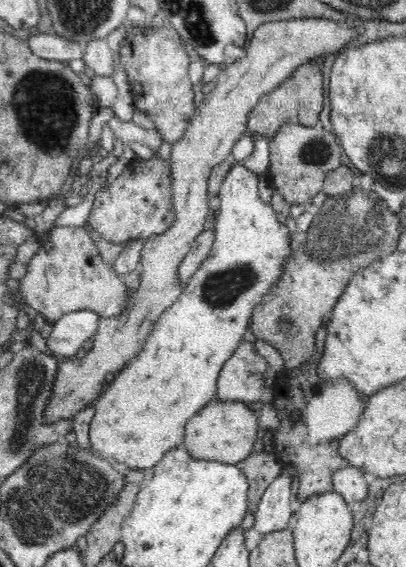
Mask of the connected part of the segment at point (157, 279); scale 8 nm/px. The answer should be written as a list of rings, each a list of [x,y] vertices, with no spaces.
[[[313,17],[311,19],[273,21],[262,24],[253,33],[253,37],[250,38],[245,47],[246,56],[244,58],[216,70],[214,76],[216,80],[215,87],[203,96],[203,101],[194,110],[194,115],[190,119],[189,127],[187,127],[183,137],[172,144],[170,153],[171,200],[173,200],[173,210],[175,210],[175,221],[165,233],[151,235],[144,242],[138,270],[140,285],[127,301],[125,311],[117,317],[100,318],[97,333],[93,337],[93,346],[84,358],[60,359],[56,378],[46,408],[42,413],[44,423],[55,423],[55,421],[61,421],[61,419],[69,419],[84,407],[92,404],[103,391],[105,375],[120,372],[128,364],[128,361],[132,360],[143,349],[145,340],[151,333],[154,323],[181,295],[183,286],[181,286],[181,281],[178,279],[177,268],[181,260],[191,250],[195,238],[208,228],[205,219],[207,219],[207,214],[211,210],[207,204],[209,197],[206,195],[209,174],[214,165],[230,160],[232,147],[246,130],[249,111],[257,106],[257,103],[266,93],[273,91],[278,85],[281,85],[281,82],[294,75],[295,71],[303,64],[311,61],[316,63],[321,61],[328,53],[339,52],[345,48],[347,42],[356,37],[359,37],[359,32],[355,28],[346,29],[341,24],[329,19]]]

